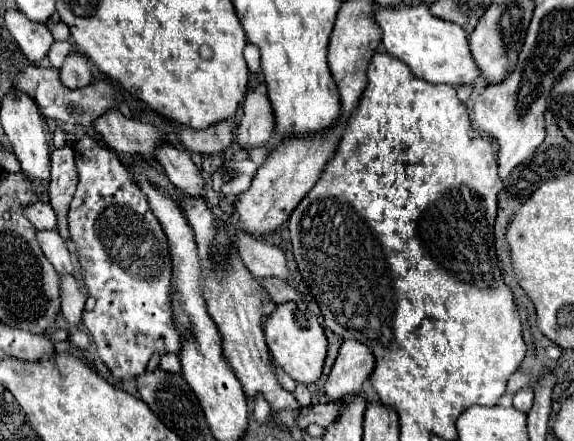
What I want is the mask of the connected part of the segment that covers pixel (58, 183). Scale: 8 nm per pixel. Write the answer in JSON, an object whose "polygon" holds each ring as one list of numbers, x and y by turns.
{"polygon":[[63,146,53,150,51,154,51,182,49,182,49,194,51,194,51,206,57,210,59,218,59,234,67,240,67,210,69,202,75,194,79,176,75,170,75,154,71,146]]}

